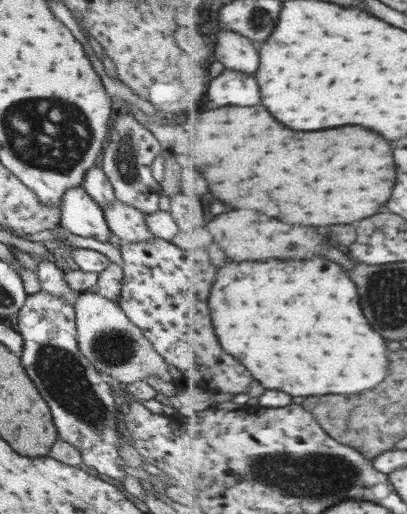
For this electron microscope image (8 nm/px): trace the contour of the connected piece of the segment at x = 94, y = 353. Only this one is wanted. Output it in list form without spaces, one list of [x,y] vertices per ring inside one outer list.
[[[83,292],[79,293],[73,308],[80,353],[104,378],[111,376],[125,387],[136,381],[148,380],[152,375],[171,380],[165,360],[156,352],[144,332],[124,315],[119,303],[97,292]]]

